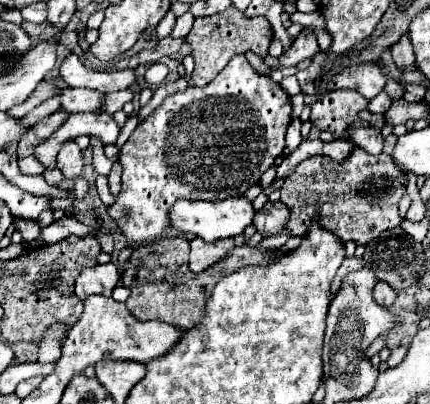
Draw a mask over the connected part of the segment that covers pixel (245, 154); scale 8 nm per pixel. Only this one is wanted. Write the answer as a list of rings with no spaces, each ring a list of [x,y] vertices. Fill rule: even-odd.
[[[235,55],[209,85],[189,85],[183,93],[167,97],[147,119],[143,119],[141,125],[137,125],[119,155],[119,163],[123,165],[121,193],[117,195],[117,201],[107,207],[109,217],[119,225],[129,245],[139,245],[161,239],[165,231],[171,229],[169,211],[179,199],[225,201],[243,197],[243,193],[259,183],[261,175],[283,153],[289,123],[289,95],[271,77],[259,75],[247,63],[245,55]],[[123,211],[129,211],[131,217],[125,217]]]

